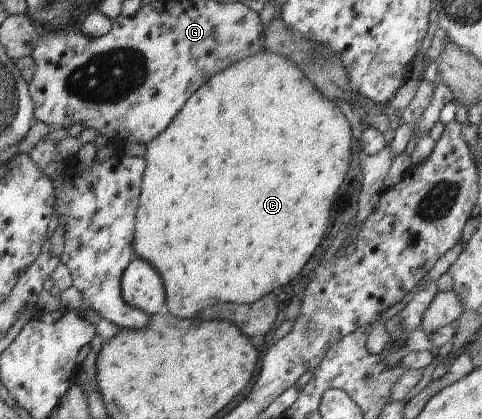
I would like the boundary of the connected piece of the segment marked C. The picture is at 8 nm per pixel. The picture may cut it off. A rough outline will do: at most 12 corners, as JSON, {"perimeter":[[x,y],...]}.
{"perimeter":[[271,50],[147,145],[167,311],[249,305],[320,246],[346,116]]}

